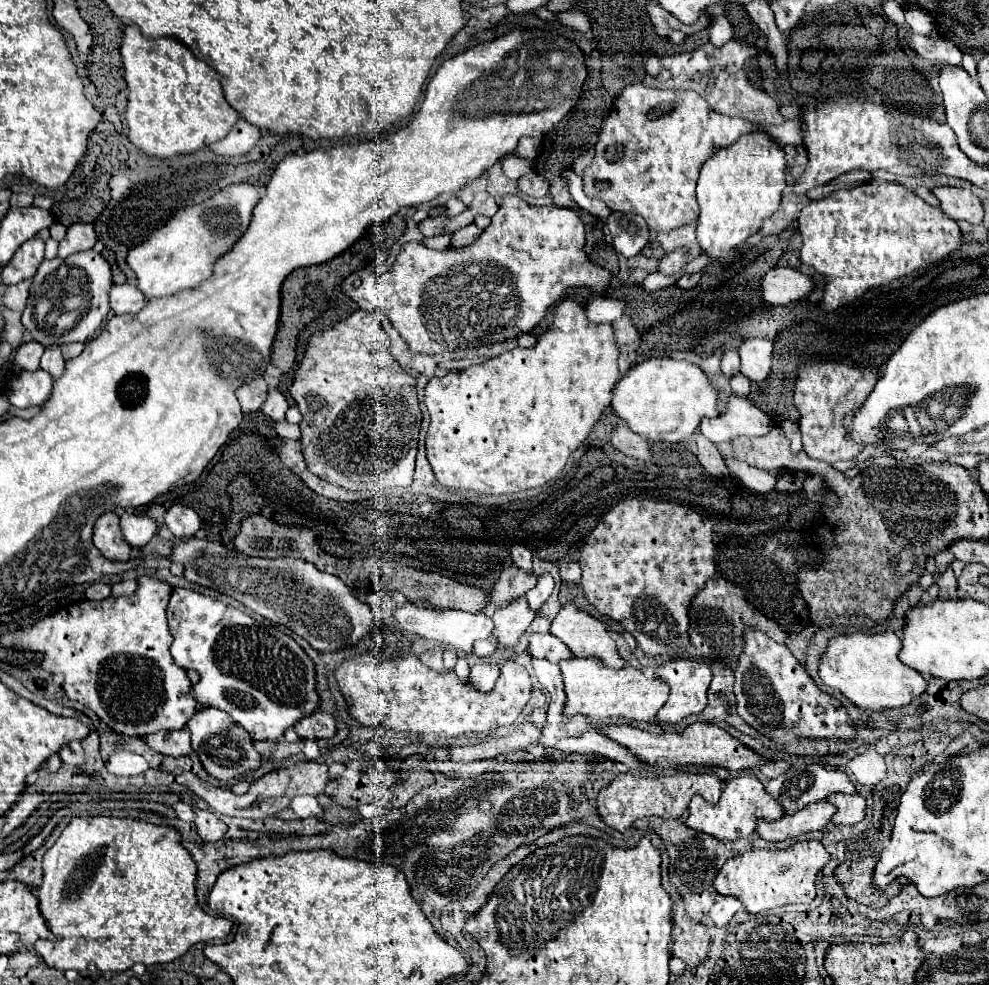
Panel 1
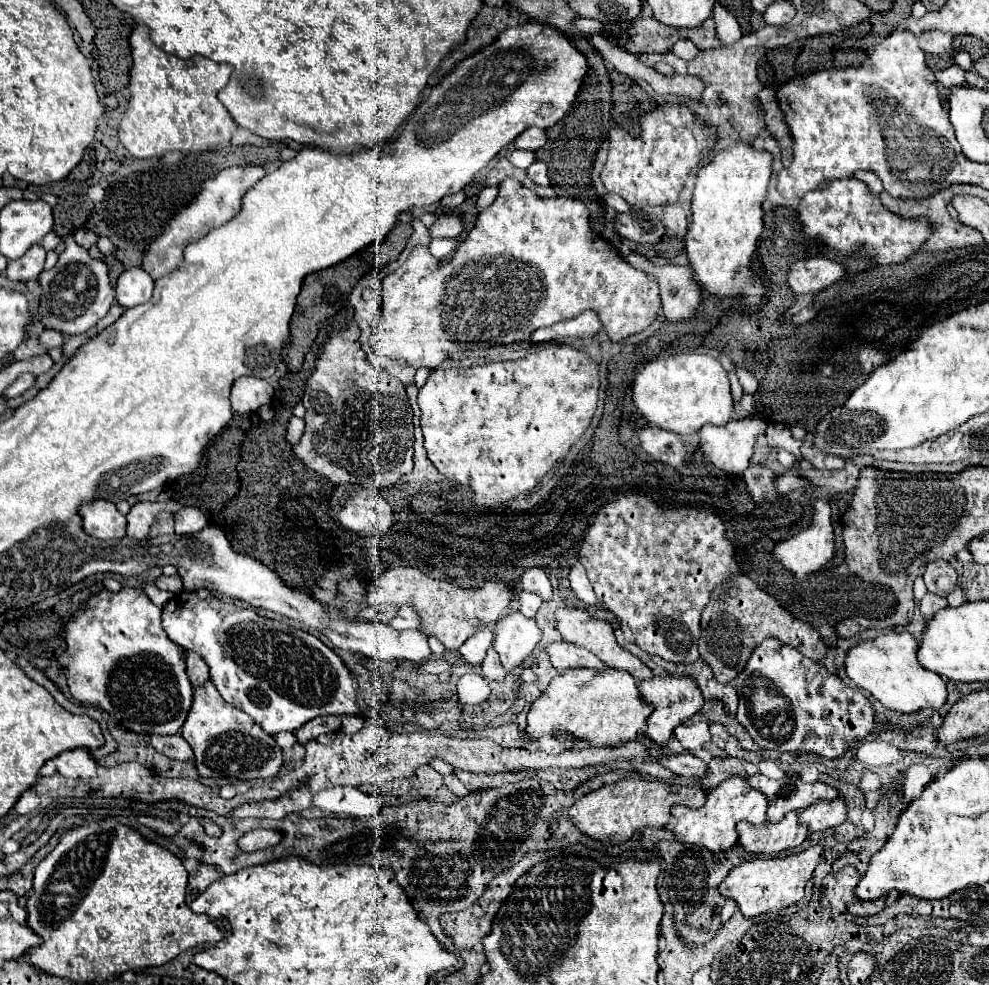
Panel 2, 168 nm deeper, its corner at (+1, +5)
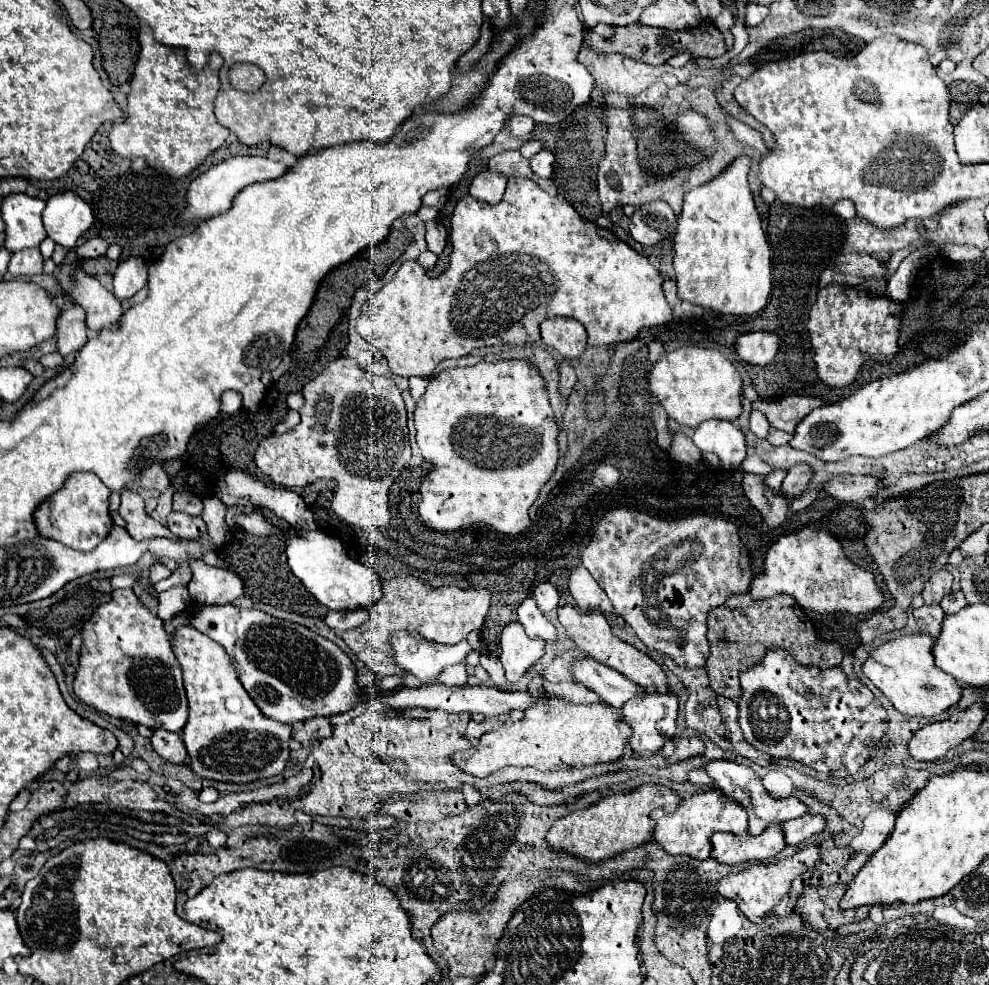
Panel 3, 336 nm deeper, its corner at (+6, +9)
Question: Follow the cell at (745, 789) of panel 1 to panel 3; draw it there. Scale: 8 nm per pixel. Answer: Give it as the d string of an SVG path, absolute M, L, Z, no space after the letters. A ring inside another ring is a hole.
M709 789L709 791L703 791L699 795L691 795L691 797L683 799L679 803L679 807L671 815L665 815L663 811L653 811L649 817L655 821L653 841L657 841L663 847L665 853L669 853L669 855L689 855L689 857L693 857L697 861L705 861L705 859L711 857L709 855L709 851L711 851L709 839L711 839L713 833L717 833L717 831L729 831L733 835L743 835L747 831L747 815L745 815L745 809L729 803L729 799L727 797L721 797L721 793L715 791L715 789Z

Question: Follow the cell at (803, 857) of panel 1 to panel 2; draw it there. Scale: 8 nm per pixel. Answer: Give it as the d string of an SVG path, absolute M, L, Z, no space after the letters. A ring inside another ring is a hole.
M812 845L804 851L790 853L786 857L768 857L768 859L750 859L736 865L728 877L720 883L720 895L734 899L740 911L746 917L754 917L768 911L778 911L790 905L796 905L804 897L804 889L808 879L812 877L816 865L824 861L822 845Z

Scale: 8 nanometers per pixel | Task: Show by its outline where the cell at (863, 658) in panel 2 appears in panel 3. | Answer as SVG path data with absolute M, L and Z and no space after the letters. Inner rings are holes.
M901 635L877 647L863 665L863 673L903 715L935 717L961 701L961 685L935 665L933 645L931 635Z

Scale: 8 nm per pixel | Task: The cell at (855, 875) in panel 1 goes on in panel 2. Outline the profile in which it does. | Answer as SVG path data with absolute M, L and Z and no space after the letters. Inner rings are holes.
M844 867L838 873L828 875L828 885L824 885L822 905L826 909L834 909L838 913L852 915L876 915L884 909L886 897L874 901L862 901L856 897L854 889L860 881L860 873L854 867Z

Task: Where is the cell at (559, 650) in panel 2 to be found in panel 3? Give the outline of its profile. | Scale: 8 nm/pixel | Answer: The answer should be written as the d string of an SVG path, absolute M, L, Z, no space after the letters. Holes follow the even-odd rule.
M589 657L571 663L571 671L577 681L599 693L615 709L621 709L633 697L645 695L645 689L641 689L637 683L629 681L619 671L601 665Z

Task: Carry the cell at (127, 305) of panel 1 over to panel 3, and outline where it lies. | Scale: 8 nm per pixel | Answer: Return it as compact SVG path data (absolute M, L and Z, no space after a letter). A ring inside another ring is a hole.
M129 257L119 263L113 279L113 293L117 299L131 299L147 283L147 265L139 257Z

